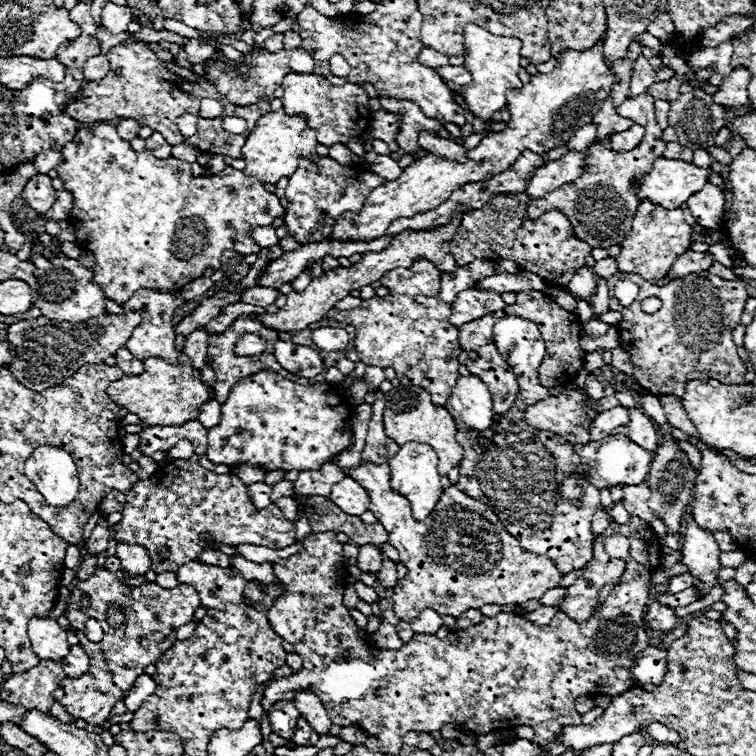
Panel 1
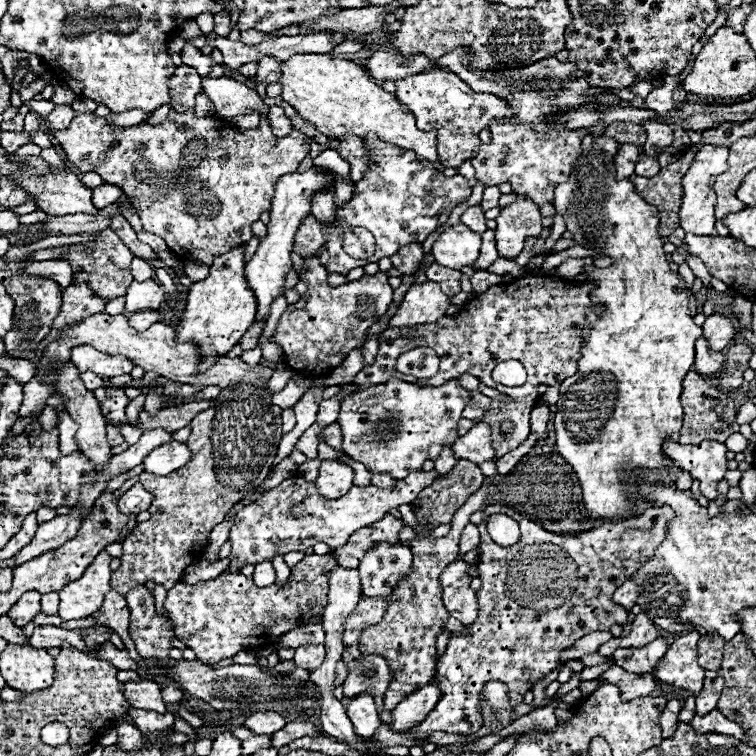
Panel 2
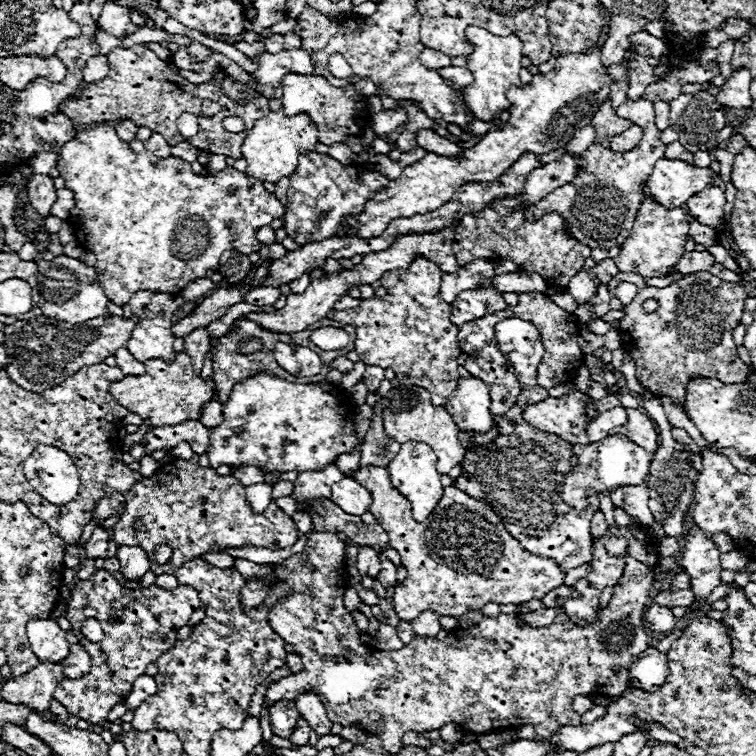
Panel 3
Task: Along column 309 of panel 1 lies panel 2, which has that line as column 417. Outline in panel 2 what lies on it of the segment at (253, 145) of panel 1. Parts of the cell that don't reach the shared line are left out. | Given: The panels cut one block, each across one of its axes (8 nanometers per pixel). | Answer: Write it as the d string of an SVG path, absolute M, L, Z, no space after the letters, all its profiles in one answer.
M298 54L284 62L282 66L282 98L298 110L298 114L312 122L322 134L344 140L348 132L364 138L368 132L378 134L380 140L396 144L400 148L410 148L420 156L420 160L440 166L436 154L436 132L422 132L416 128L416 118L408 108L400 106L394 94L384 92L368 72L342 58L328 58L320 54Z

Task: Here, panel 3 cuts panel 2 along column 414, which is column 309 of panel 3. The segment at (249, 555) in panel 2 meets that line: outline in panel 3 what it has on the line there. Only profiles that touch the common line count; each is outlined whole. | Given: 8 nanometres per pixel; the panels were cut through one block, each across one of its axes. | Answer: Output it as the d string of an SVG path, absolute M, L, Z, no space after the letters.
M328 464L320 472L300 472L294 482L292 498L306 502L312 498L330 498L330 486L344 478L344 472L336 464Z

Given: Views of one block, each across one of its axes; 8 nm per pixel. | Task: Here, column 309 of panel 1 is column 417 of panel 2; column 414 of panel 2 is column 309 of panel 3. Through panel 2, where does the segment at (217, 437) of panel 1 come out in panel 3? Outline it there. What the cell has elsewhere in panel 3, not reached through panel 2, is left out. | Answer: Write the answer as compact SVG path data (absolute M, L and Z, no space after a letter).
M258 374L242 380L234 386L230 398L222 404L224 420L212 428L208 458L214 468L226 464L232 468L238 466L256 466L262 472L308 472L322 470L326 464L332 464L336 456L352 452L356 446L356 432L352 424L350 398L336 386L326 380L318 384L294 384L274 374Z

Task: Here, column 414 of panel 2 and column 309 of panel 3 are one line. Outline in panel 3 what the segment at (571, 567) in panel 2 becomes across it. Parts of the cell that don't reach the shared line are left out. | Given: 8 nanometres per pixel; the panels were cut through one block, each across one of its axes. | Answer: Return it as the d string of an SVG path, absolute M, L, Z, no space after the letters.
M300 718L298 724L296 724L296 732L290 736L290 742L298 744L298 746L306 746L308 738L310 738L310 732L312 732L312 728L308 726L308 722L304 718Z

